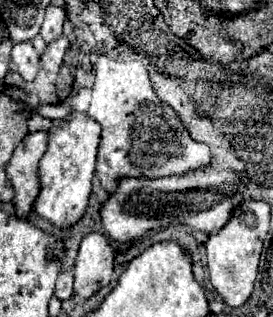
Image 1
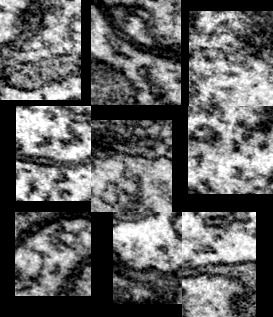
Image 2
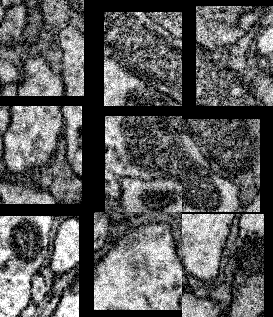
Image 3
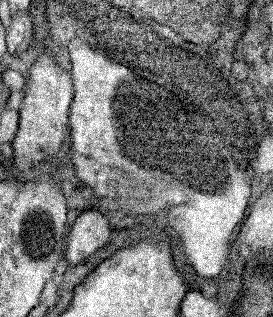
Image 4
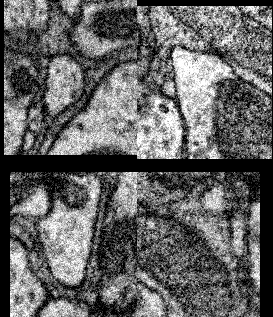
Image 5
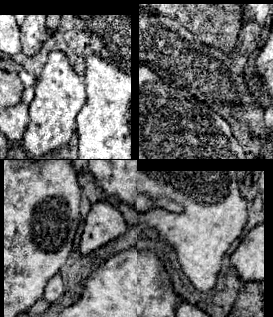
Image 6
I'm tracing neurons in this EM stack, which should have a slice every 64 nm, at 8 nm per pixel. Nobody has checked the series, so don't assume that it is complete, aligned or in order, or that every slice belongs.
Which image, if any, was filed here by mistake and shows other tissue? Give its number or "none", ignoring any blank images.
2

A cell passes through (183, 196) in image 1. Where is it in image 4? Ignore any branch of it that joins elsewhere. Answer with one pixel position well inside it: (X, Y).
(138, 195)

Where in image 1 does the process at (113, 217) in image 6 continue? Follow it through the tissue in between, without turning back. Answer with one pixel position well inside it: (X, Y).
(94, 269)

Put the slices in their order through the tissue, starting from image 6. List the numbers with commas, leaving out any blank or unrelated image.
6, 4, 3, 5, 1

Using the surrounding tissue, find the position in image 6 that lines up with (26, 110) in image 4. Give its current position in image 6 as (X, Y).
(36, 113)

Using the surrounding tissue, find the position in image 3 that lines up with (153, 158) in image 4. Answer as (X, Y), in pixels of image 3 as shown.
(166, 168)

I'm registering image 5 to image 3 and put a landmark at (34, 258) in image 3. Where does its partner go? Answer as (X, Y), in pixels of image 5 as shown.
(29, 94)

